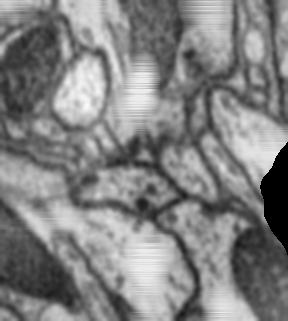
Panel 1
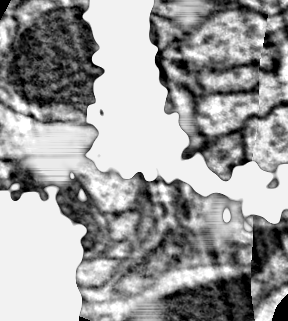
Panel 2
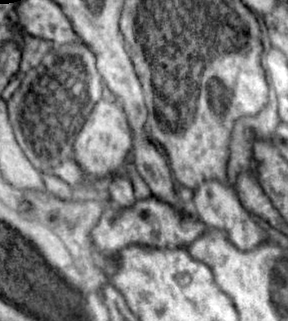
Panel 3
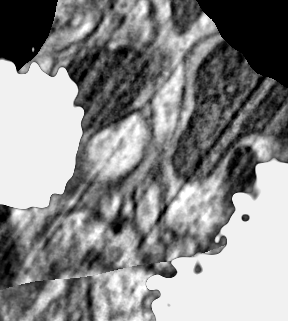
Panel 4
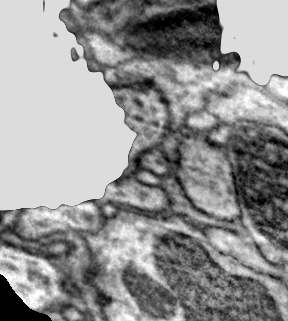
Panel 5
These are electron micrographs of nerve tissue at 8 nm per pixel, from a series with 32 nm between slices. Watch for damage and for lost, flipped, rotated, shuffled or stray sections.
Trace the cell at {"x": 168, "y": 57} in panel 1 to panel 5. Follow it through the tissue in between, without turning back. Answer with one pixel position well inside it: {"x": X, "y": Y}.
{"x": 189, "y": 312}

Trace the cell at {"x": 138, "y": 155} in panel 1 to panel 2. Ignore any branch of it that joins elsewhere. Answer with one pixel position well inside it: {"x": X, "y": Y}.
{"x": 198, "y": 141}

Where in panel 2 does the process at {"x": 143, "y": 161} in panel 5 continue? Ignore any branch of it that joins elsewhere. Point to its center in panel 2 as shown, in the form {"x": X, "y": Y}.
{"x": 165, "y": 193}

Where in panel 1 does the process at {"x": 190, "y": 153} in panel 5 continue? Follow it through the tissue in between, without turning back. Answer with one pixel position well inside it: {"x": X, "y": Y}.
{"x": 78, "y": 103}

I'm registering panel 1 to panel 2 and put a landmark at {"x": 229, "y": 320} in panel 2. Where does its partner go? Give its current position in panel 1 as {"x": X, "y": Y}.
{"x": 4, "y": 267}

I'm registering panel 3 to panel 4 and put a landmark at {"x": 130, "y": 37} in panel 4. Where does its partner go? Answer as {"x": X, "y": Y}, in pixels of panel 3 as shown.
{"x": 57, "y": 42}

